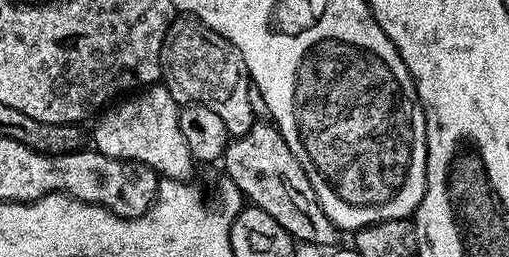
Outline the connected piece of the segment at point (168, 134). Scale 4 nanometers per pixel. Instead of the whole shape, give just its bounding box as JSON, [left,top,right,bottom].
[93,83,195,178]

